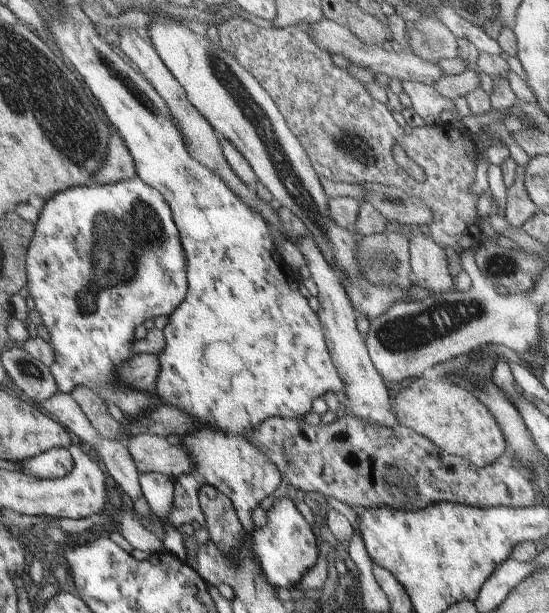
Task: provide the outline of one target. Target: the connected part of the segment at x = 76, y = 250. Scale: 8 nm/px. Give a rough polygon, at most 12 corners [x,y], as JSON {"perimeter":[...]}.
{"perimeter":[[138,177],[44,203],[28,257],[60,391],[124,415],[114,371],[186,298],[171,208]]}

